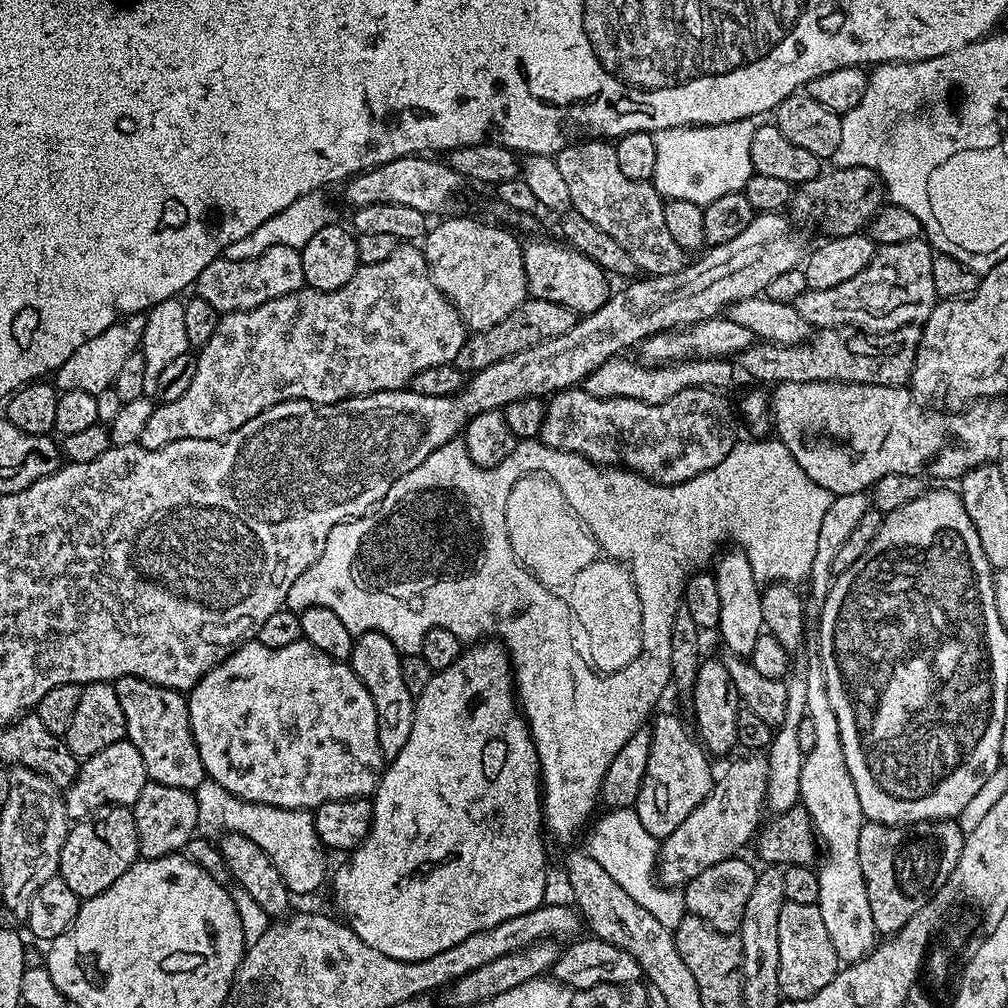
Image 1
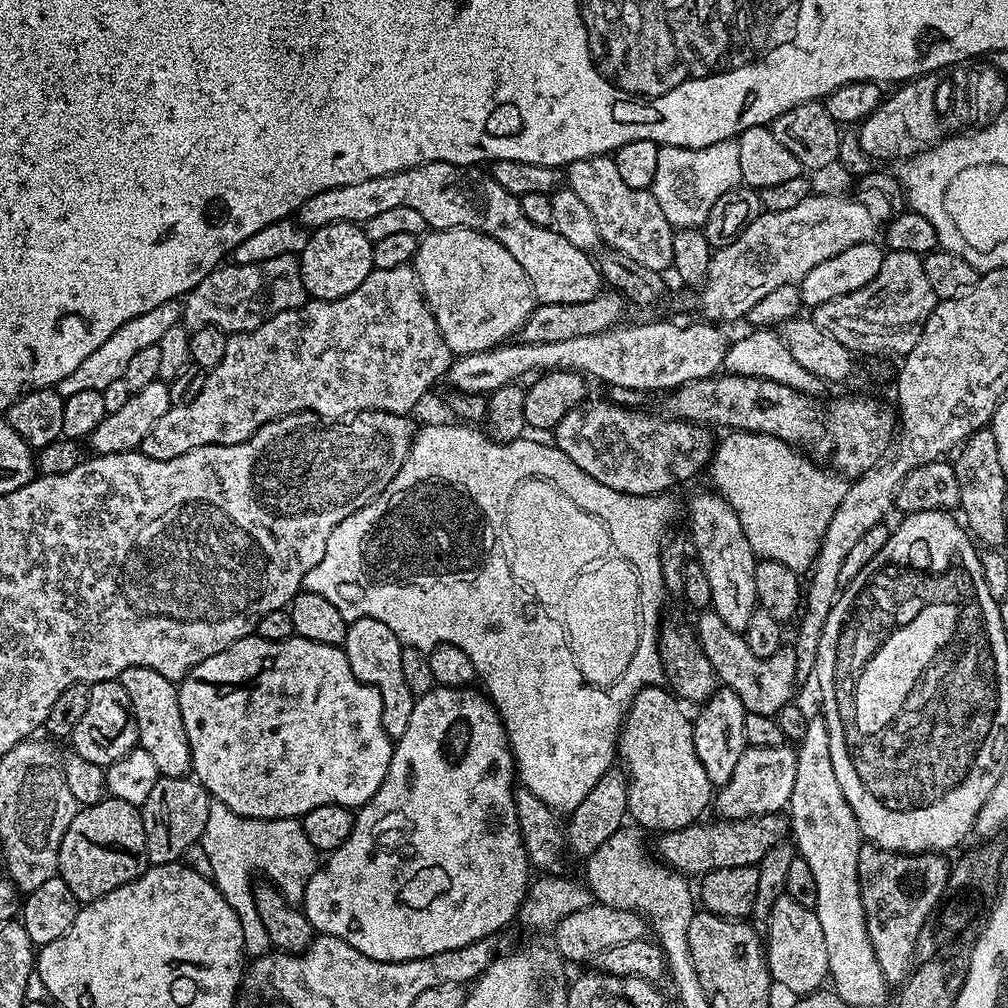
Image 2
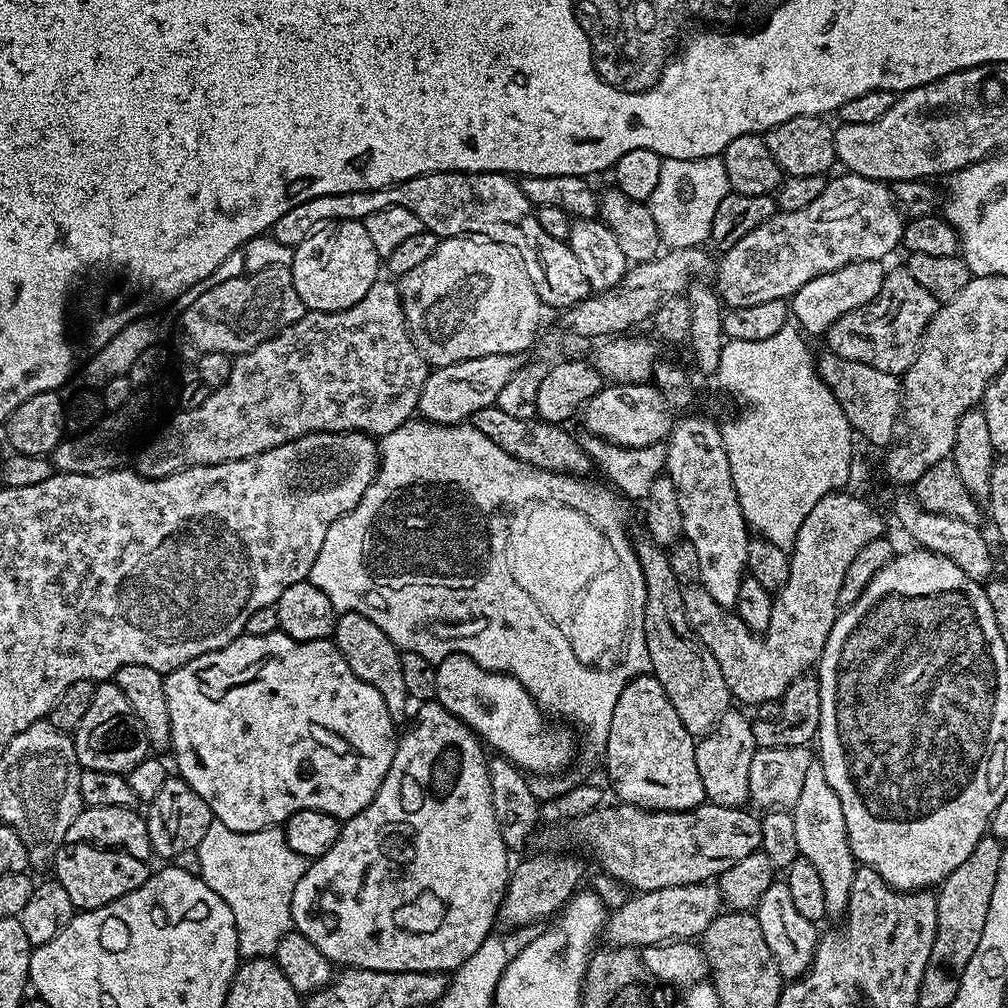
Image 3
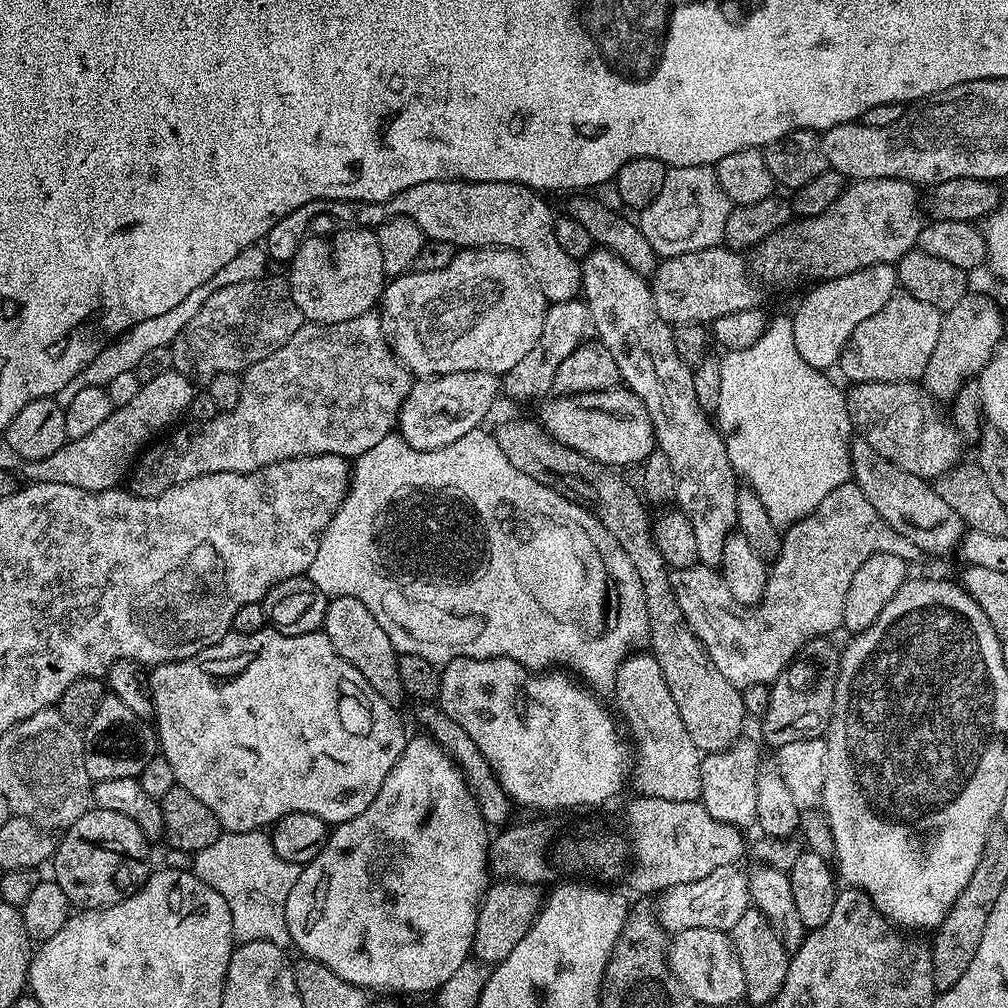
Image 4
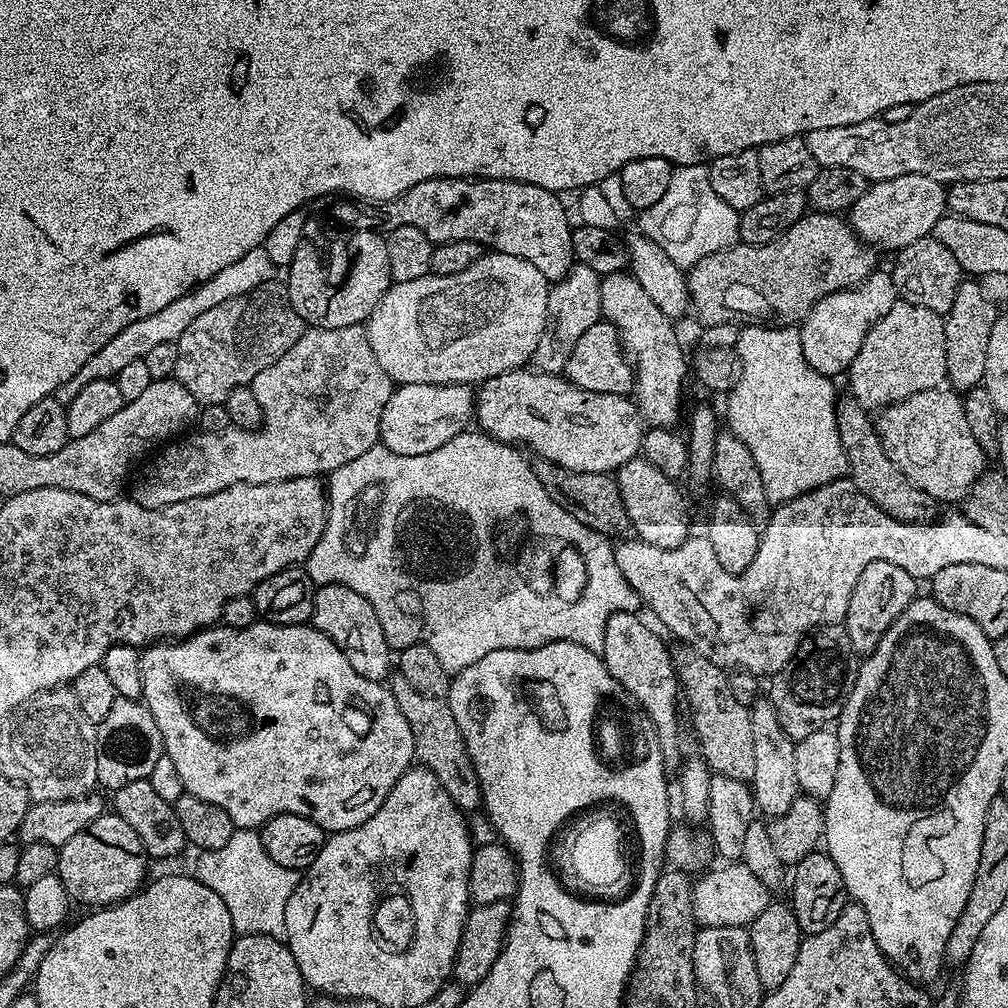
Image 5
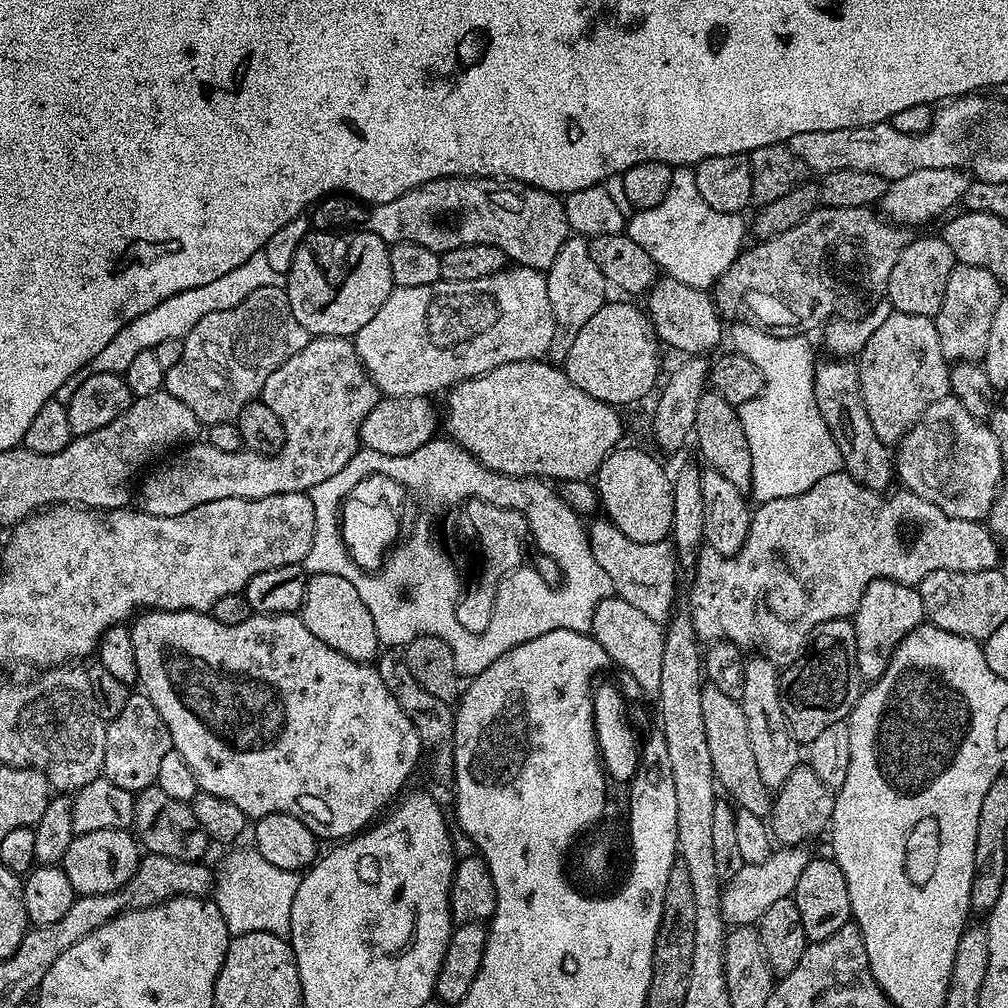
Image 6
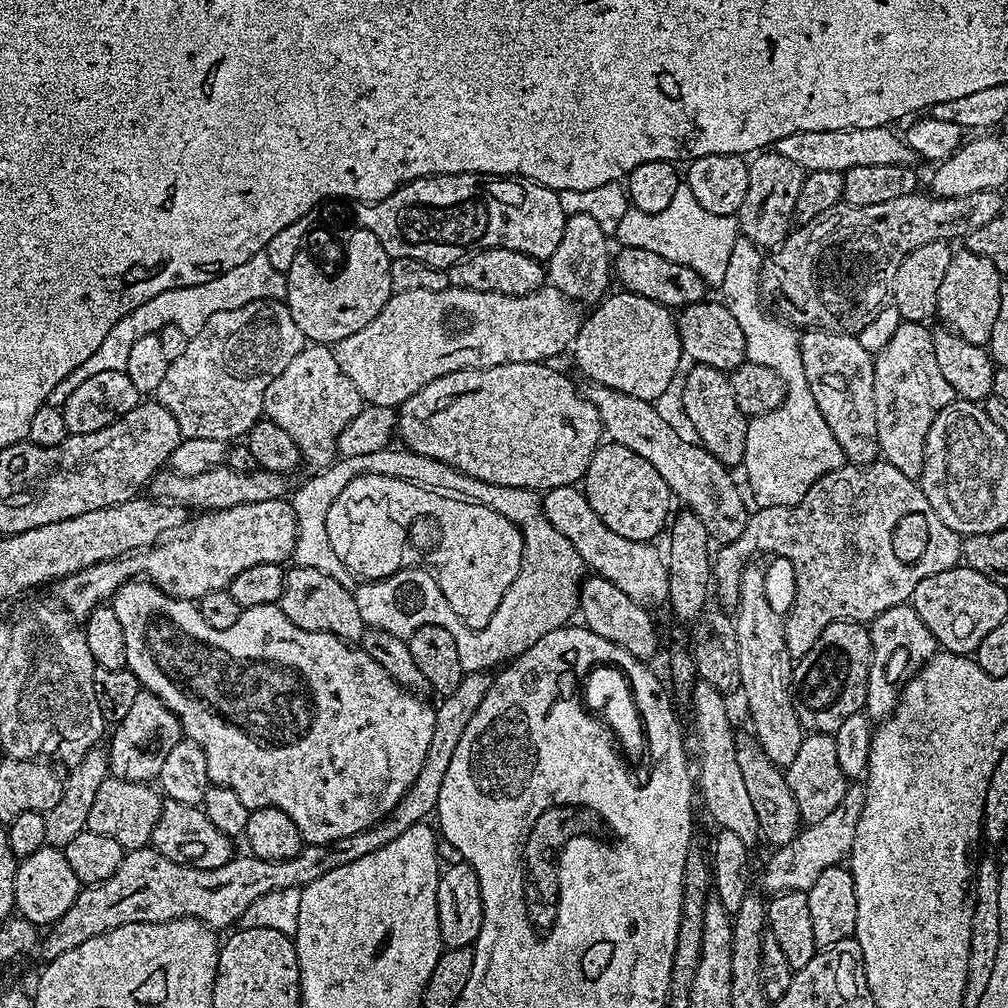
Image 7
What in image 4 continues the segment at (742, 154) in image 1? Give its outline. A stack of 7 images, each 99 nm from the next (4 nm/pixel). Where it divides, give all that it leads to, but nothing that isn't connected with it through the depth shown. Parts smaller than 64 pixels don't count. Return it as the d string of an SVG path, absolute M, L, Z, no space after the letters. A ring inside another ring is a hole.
M708 166L668 168L664 173L662 190L650 206L639 213L642 234L652 244L657 257L667 258L694 250L717 247L724 239L724 226L730 211L726 197L716 180L715 171Z

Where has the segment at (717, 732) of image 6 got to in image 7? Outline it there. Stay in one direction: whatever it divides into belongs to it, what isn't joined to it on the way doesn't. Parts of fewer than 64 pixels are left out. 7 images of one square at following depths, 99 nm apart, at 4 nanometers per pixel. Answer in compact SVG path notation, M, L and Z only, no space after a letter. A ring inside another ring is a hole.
M737 735L736 737L736 757L738 767L742 770L743 784L747 793L750 794L750 803L754 805L754 814L758 818L760 835L766 841L772 843L773 849L786 846L793 838L799 834L802 821L798 804L794 802L794 794L790 794L787 775L782 774L781 769L766 758L762 746L756 741L755 735Z

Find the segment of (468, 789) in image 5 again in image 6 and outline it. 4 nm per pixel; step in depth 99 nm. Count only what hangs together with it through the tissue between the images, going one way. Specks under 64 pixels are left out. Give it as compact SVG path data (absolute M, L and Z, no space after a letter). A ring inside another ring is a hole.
M396 650L381 651L374 664L376 673L386 682L386 690L394 694L398 706L414 722L418 730L423 747L432 751L432 772L440 780L451 781L454 776L452 766L452 731L456 725L453 705L442 702L442 698L434 698L423 686L418 686L414 674L410 674L410 666L406 666L403 655Z

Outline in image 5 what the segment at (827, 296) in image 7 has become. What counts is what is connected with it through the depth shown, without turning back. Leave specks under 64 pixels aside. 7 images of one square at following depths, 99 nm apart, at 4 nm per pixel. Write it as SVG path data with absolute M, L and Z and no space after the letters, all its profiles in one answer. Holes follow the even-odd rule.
M809 211L798 222L794 222L794 226L790 226L790 230L786 230L781 236L774 238L770 242L766 242L765 244L737 242L726 250L718 250L714 254L702 258L702 262L698 262L693 268L687 269L686 279L688 281L690 308L693 313L696 311L697 318L701 320L701 325L704 326L730 322L759 322L764 326L796 326L808 317L812 307L822 298L826 298L830 294L841 292L847 288L857 288L868 275L877 271L878 264L876 264L875 255L877 256L877 253L852 231L852 225L848 223L843 215L831 212Z

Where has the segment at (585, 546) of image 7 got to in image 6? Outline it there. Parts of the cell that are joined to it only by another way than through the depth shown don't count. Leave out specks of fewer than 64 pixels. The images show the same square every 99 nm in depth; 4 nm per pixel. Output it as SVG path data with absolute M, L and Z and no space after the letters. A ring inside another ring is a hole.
M599 518L587 525L590 550L594 558L598 558L598 566L606 570L612 583L611 591L620 596L630 606L642 610L646 618L664 622L673 615L672 603L676 600L676 568L678 557L671 543L647 544L634 542L634 538L626 538L618 526L614 526L607 518Z

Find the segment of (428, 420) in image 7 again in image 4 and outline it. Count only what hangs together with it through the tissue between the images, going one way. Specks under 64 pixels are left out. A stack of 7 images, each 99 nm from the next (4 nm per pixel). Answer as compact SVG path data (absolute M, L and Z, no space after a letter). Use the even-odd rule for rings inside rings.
M627 386L607 388L605 392L583 392L577 396L557 395L552 399L556 400L545 399L543 401L545 404L540 408L539 423L543 424L544 429L557 440L586 454L592 460L597 460L600 464L620 466L616 464L637 463L639 465L657 447L656 431L650 422L650 414L642 398L638 398L638 394L634 394Z

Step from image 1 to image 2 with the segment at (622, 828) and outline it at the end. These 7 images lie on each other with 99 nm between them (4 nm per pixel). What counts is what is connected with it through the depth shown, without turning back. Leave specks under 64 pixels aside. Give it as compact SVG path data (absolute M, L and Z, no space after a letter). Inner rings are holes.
M620 829L612 834L594 854L587 857L585 883L599 903L614 909L630 909L632 912L639 912L644 916L649 925L654 926L654 932L657 936L655 939L664 951L666 964L672 960L689 960L689 926L696 913L696 896L693 887L691 890L688 884L690 883L689 879L685 875L659 861L654 860L653 863L646 857L642 840L638 836L639 831L634 830Z

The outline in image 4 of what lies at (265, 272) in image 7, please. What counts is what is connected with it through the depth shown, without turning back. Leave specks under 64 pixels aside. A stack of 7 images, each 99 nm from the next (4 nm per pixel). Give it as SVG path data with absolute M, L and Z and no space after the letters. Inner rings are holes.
M253 246L242 250L238 254L234 254L234 258L230 258L230 262L226 262L226 266L222 266L222 270L218 270L218 274L214 274L211 282L198 286L194 290L190 290L190 294L186 294L186 298L182 298L182 302L178 302L178 306L174 306L174 310L166 310L166 314L158 314L154 318L146 318L146 322L138 322L133 328L127 332L121 332L119 337L106 345L102 351L94 358L82 372L70 382L66 382L66 386L62 386L62 390L58 390L54 399L60 405L67 404L68 400L79 388L83 388L86 384L99 384L106 386L110 382L110 378L116 377L117 374L126 374L136 369L138 362L142 362L143 356L149 350L158 350L171 345L172 339L181 332L186 326L186 322L190 318L194 318L194 314L198 314L198 310L202 308L206 302L206 298L210 298L210 294L214 294L217 288L222 286L230 286L234 282L246 282L254 280L257 276L265 275L264 260L266 261L266 252L263 247Z

